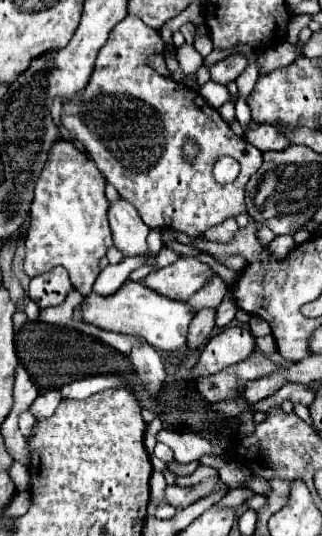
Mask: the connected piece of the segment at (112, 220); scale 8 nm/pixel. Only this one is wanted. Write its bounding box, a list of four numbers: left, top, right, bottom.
[107,197,149,255]

